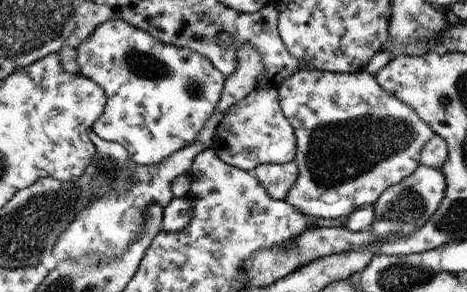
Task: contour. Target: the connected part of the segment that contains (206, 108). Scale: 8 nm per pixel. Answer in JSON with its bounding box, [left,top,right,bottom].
[76,20,227,165]

